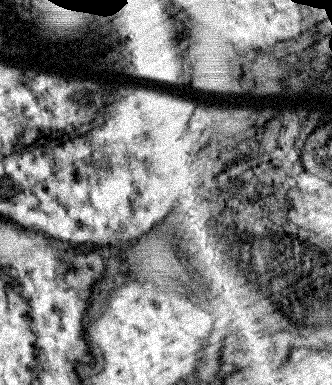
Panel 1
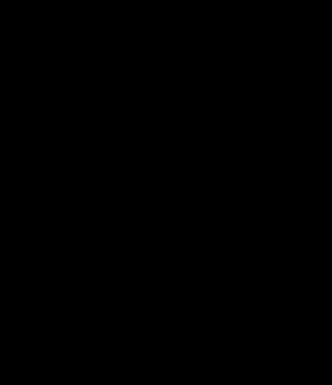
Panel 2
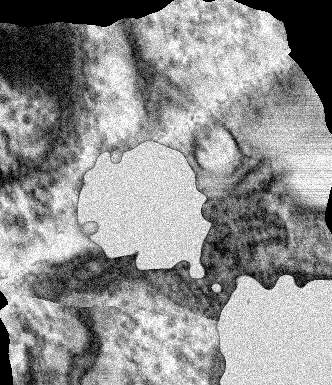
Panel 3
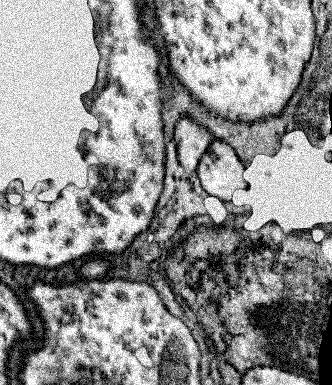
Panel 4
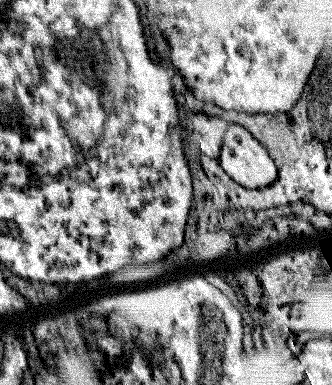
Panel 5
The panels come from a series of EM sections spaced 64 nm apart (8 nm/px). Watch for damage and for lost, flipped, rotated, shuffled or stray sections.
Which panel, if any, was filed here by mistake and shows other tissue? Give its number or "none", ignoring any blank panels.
none

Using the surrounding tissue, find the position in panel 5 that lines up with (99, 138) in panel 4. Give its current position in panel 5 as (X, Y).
(127, 155)

